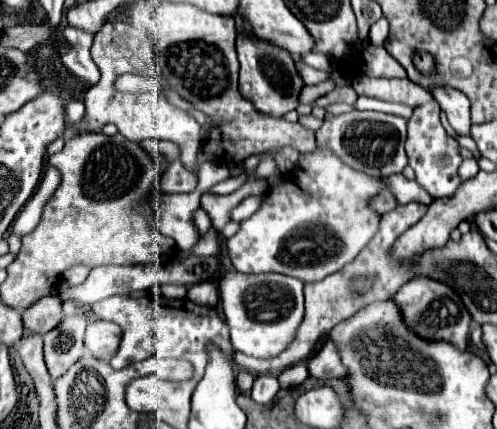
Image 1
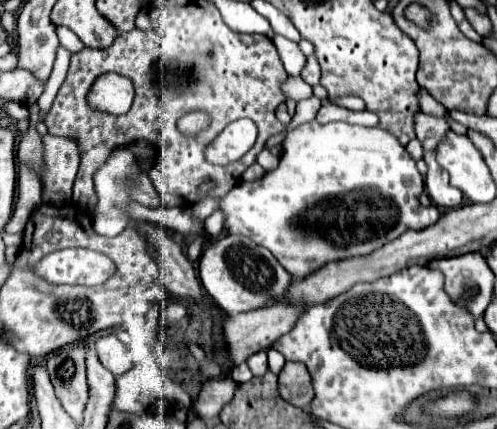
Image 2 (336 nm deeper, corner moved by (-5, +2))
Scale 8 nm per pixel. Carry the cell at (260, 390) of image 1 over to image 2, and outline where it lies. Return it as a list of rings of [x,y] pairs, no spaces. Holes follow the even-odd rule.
[[[259,351],[247,359],[247,365],[253,375],[263,375],[267,371],[267,353]]]

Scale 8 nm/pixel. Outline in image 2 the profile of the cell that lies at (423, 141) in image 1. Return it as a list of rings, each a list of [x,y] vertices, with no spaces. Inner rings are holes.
[[[427,151],[425,157],[423,157],[427,167],[429,167],[429,171],[425,175],[427,193],[429,193],[431,201],[439,207],[447,207],[447,209],[459,207],[461,201],[463,201],[463,193],[449,183],[449,173],[437,163],[433,153],[435,151]]]

